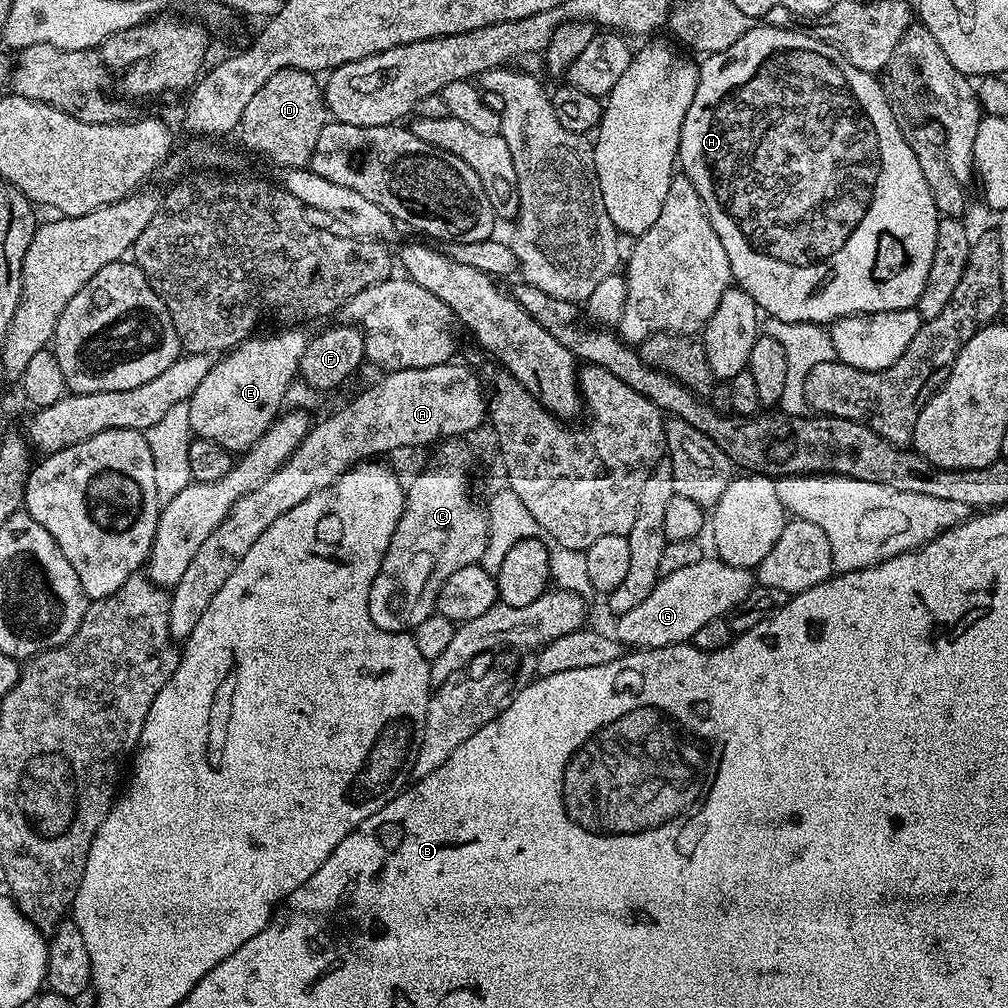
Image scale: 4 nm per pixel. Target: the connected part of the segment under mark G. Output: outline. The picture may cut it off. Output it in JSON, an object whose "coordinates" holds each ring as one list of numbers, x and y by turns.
{"coordinates":[[715,558,699,560,694,562,694,566,686,566,675,574,661,576,654,590,650,590,649,596,639,606,615,617,614,635,621,645,636,650,683,644,691,641,694,633,705,622,727,617,732,608,752,592,753,587,754,576,749,569,735,568]]}

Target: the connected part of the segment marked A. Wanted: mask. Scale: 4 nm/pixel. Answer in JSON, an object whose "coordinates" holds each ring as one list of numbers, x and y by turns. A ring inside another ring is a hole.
{"coordinates":[[449,362,438,366,425,368,403,368,397,372,389,371,373,388,360,392,349,404,341,406,337,412,329,414,325,420,320,420,309,427,306,438,290,454,290,458,262,484,258,490,246,494,226,514,222,526,202,542,198,554,190,558,190,566,186,566,186,574,182,574,176,587,170,592,170,634,172,639,183,642,188,635,198,626,202,614,206,614,206,606,214,599,214,594,222,590,226,578,234,574,238,562,242,562,242,554,258,542,258,537,266,531,266,526,271,526,275,520,282,518,286,510,294,510,298,502,306,502,310,494,318,494,318,490,326,490,335,484,343,472,355,464,367,461,369,458,380,458,383,452,392,452,395,448,424,448,427,444,435,445,445,438,464,438,467,432,472,432,486,420,486,396,480,393,480,380,464,364]]}

